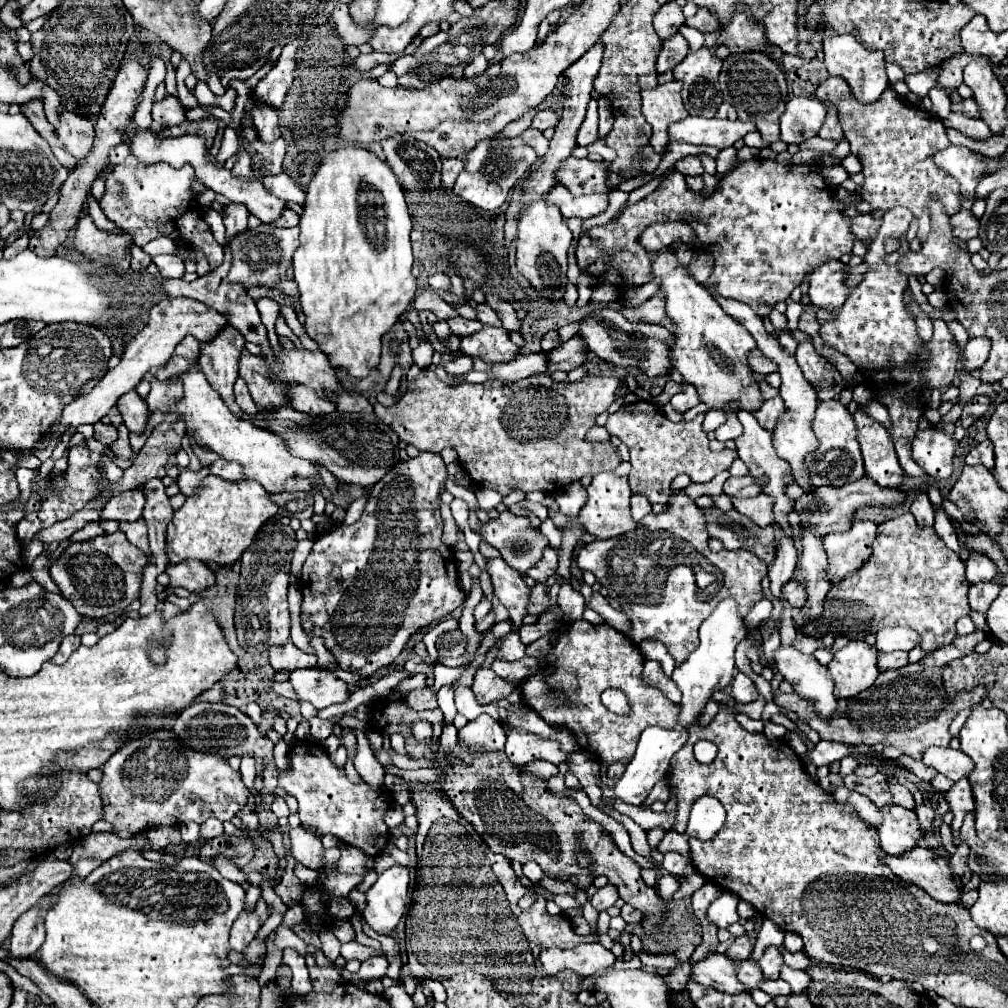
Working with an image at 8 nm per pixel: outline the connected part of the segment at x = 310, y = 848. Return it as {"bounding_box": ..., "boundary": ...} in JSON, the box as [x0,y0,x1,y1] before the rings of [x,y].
{"bounding_box":[289,827,335,869],"boundary":[[[295,827],[289,831],[289,839],[291,839],[291,847],[289,847],[289,853],[293,857],[297,857],[299,863],[303,863],[305,867],[311,867],[311,869],[333,869],[335,865],[325,865],[323,859],[321,859],[321,851],[323,851],[323,845],[321,845],[321,839],[311,835],[309,831],[301,829],[301,827]]]}

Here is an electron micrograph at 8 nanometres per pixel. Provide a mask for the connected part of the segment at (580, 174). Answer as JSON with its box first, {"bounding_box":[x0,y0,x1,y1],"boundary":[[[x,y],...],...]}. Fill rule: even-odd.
{"bounding_box":[555,157,611,195],"boundary":[[[569,157],[561,161],[555,171],[555,181],[563,183],[573,195],[589,195],[589,193],[609,193],[611,187],[605,185],[609,175],[609,163],[595,163],[591,159]]]}

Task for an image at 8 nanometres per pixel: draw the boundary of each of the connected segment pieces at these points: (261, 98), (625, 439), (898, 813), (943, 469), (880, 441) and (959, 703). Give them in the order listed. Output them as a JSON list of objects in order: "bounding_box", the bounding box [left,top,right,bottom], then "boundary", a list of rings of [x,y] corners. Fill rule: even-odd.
[{"bounding_box":[255,37,301,109],"boundary":[[[297,37],[295,41],[291,41],[289,45],[283,47],[283,53],[277,61],[277,65],[267,73],[267,77],[263,77],[259,81],[259,85],[255,87],[255,99],[257,103],[267,103],[275,109],[279,109],[285,101],[285,95],[293,83],[293,75],[295,75],[295,53],[299,49],[301,37]]]},{"bounding_box":[605,401,737,503],"boundary":[[[651,401],[627,403],[619,411],[611,413],[605,429],[629,447],[633,469],[627,479],[631,491],[645,495],[649,503],[665,503],[669,499],[669,485],[677,475],[685,473],[691,477],[693,483],[707,483],[717,473],[729,469],[733,459],[737,459],[737,453],[731,449],[723,449],[719,453],[711,451],[707,433],[701,429],[701,423],[701,415],[697,415],[693,421],[673,423]]]},{"bounding_box":[877,805,921,855],"boundary":[[[885,805],[879,811],[883,815],[883,823],[877,827],[877,837],[885,853],[901,855],[907,849],[917,847],[917,839],[921,839],[921,827],[915,811],[899,805]]]},{"bounding_box":[913,427,957,479],"boundary":[[[931,427],[917,431],[913,439],[913,453],[917,465],[935,479],[947,479],[953,471],[953,455],[957,441],[945,431],[935,431]]]},{"bounding_box":[853,413,903,487],"boundary":[[[861,413],[853,415],[857,425],[857,441],[861,445],[861,455],[865,463],[865,477],[873,479],[881,487],[897,487],[903,483],[901,465],[897,461],[893,443],[881,423]]]},{"bounding_box":[773,629,987,759],"boundary":[[[977,629],[971,635],[955,637],[951,645],[929,653],[917,663],[881,671],[875,685],[867,691],[861,691],[851,699],[837,699],[837,711],[829,719],[821,719],[813,703],[799,697],[797,693],[775,693],[773,701],[779,707],[797,713],[797,717],[805,725],[815,729],[821,739],[833,739],[847,745],[883,743],[901,749],[913,759],[921,759],[923,751],[931,745],[947,747],[951,741],[949,725],[957,717],[957,713],[969,705],[981,703],[987,697],[985,685],[977,685],[971,691],[957,691],[953,697],[949,697],[943,687],[943,669],[949,665],[949,661],[973,653],[977,643],[981,643],[983,639],[987,639],[987,633]]]}]

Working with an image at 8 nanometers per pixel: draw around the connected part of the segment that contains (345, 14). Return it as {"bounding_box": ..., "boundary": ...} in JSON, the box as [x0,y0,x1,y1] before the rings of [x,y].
{"bounding_box":[333,3,369,45],"boundary":[[[341,3],[341,9],[333,9],[333,23],[335,23],[335,31],[339,33],[339,37],[347,43],[347,45],[361,45],[367,41],[369,33],[367,29],[363,29],[361,25],[357,25],[351,17],[349,17],[349,9],[347,5]]]}

